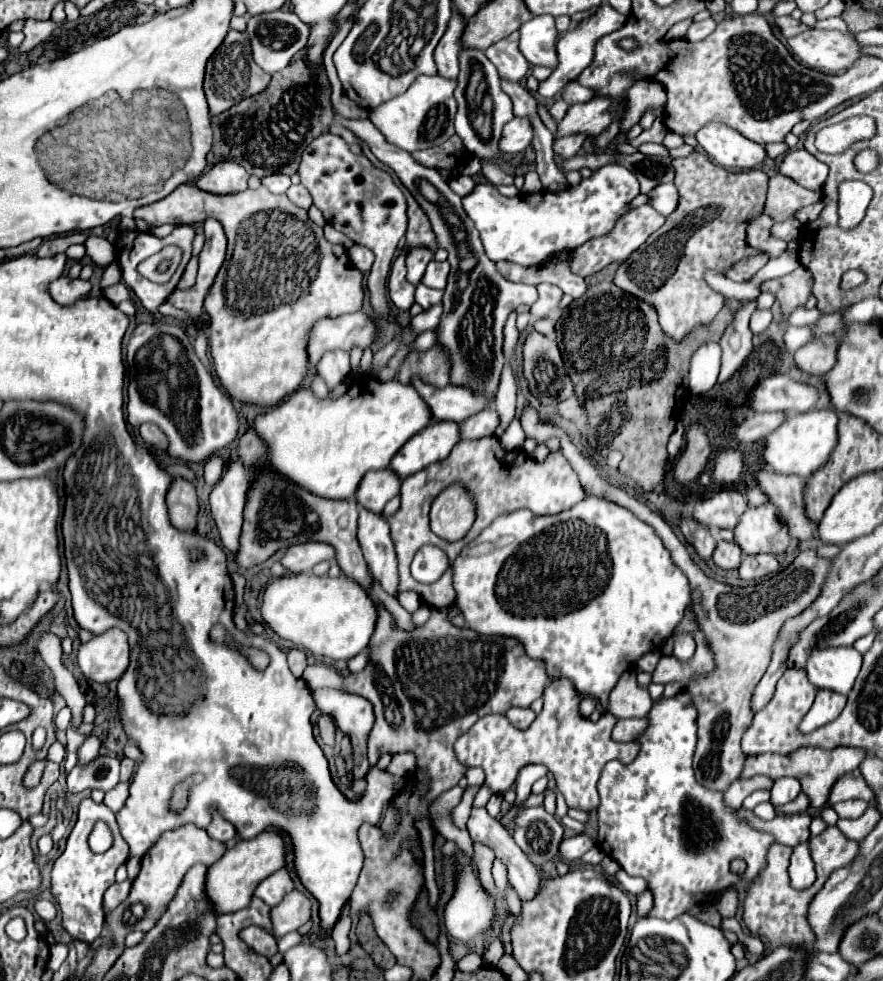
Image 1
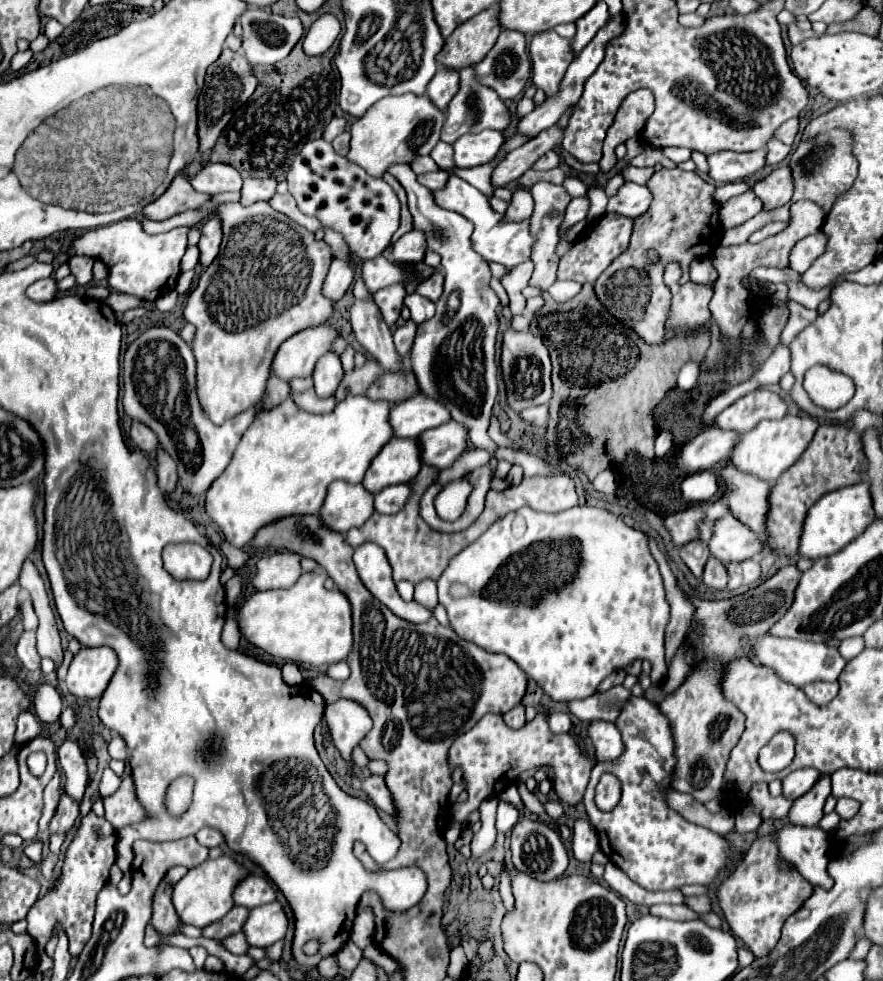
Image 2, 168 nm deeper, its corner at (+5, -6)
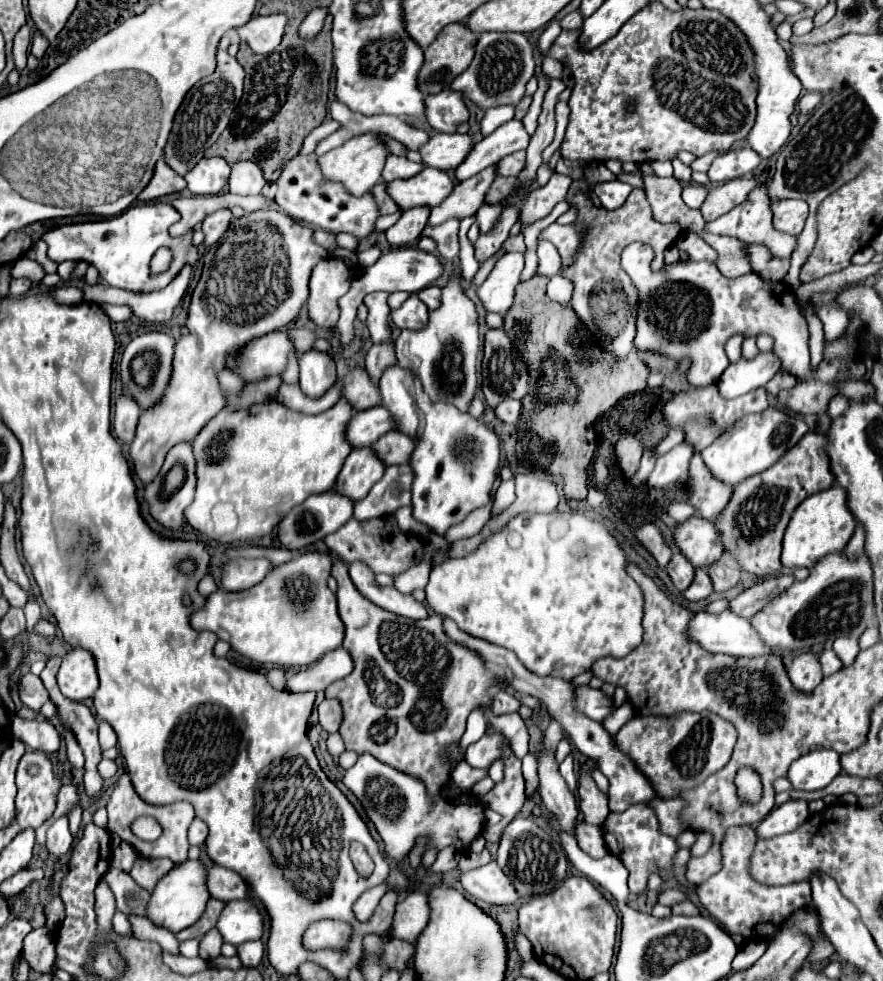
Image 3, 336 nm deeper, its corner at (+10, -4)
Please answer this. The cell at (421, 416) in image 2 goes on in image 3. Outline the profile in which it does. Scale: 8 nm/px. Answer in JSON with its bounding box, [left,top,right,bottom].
[348,406,396,446]

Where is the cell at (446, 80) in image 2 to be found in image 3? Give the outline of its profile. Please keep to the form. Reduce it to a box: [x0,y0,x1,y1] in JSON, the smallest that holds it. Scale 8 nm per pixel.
[424,88,468,132]

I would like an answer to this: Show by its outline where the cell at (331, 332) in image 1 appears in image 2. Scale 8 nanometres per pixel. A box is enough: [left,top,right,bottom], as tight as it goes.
[271,326,337,382]

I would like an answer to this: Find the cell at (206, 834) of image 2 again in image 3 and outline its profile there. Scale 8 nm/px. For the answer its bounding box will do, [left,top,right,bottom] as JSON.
[188,818,208,846]

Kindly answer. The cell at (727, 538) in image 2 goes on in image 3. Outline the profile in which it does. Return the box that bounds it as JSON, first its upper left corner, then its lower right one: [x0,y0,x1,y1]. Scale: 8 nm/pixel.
[674,516,726,566]

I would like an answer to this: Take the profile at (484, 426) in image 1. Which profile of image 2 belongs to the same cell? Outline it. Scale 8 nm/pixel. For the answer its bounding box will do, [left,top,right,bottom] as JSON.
[417,422,467,470]

